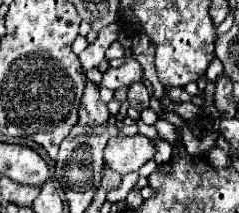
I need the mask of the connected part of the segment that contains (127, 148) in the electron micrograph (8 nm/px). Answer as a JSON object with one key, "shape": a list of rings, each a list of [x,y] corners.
{"shape":[[[142,134],[110,138],[104,150],[104,160],[110,170],[118,174],[138,172],[156,154],[156,146]]]}

